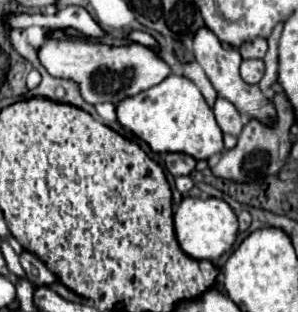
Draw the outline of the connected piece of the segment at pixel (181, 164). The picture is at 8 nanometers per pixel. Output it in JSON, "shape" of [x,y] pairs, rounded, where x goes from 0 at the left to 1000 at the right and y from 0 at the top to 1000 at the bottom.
{"shape":[[[564,494],[557,500],[557,538],[570,545],[577,564],[638,558],[658,538],[658,513],[631,494]]]}

